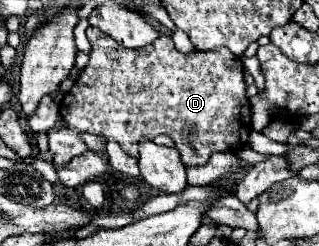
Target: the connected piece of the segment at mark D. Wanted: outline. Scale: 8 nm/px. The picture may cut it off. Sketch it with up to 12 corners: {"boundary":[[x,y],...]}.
{"boundary":[[94,27],[48,133],[84,133],[132,157],[164,133],[186,167],[250,135],[244,65],[170,35],[126,49]]}

